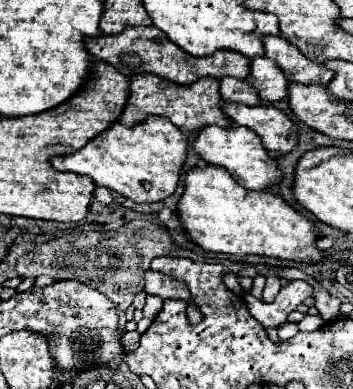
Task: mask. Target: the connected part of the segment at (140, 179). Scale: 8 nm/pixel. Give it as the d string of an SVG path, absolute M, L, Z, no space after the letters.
M148 114L144 122L138 122L132 128L114 122L104 132L94 136L84 148L66 156L54 156L50 158L50 164L54 170L84 174L92 178L94 184L106 186L142 204L164 200L176 190L186 150L186 136L174 124L170 124L170 120Z

